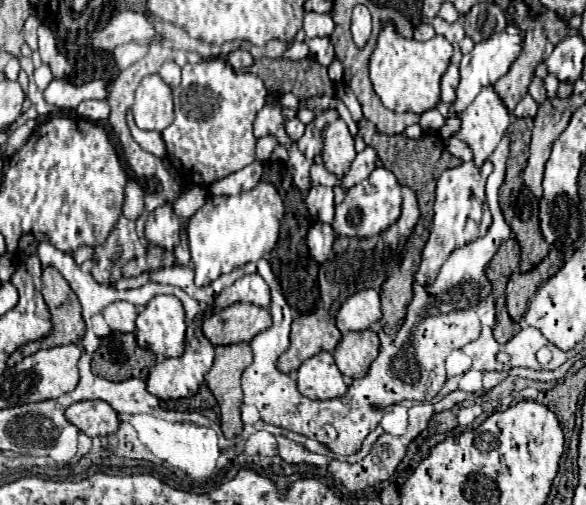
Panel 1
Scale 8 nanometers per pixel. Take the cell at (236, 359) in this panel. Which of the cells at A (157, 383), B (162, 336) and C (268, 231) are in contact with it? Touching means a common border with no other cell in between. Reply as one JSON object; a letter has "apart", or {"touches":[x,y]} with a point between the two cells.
{"A":{"touches":[211,364]},"B":"apart","C":"apart"}

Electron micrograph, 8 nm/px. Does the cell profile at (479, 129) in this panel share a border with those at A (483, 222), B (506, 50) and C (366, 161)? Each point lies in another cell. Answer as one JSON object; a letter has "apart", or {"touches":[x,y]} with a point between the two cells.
{"A":{"touches":[476,165]},"B":{"touches":[475,98]},"C":"apart"}

